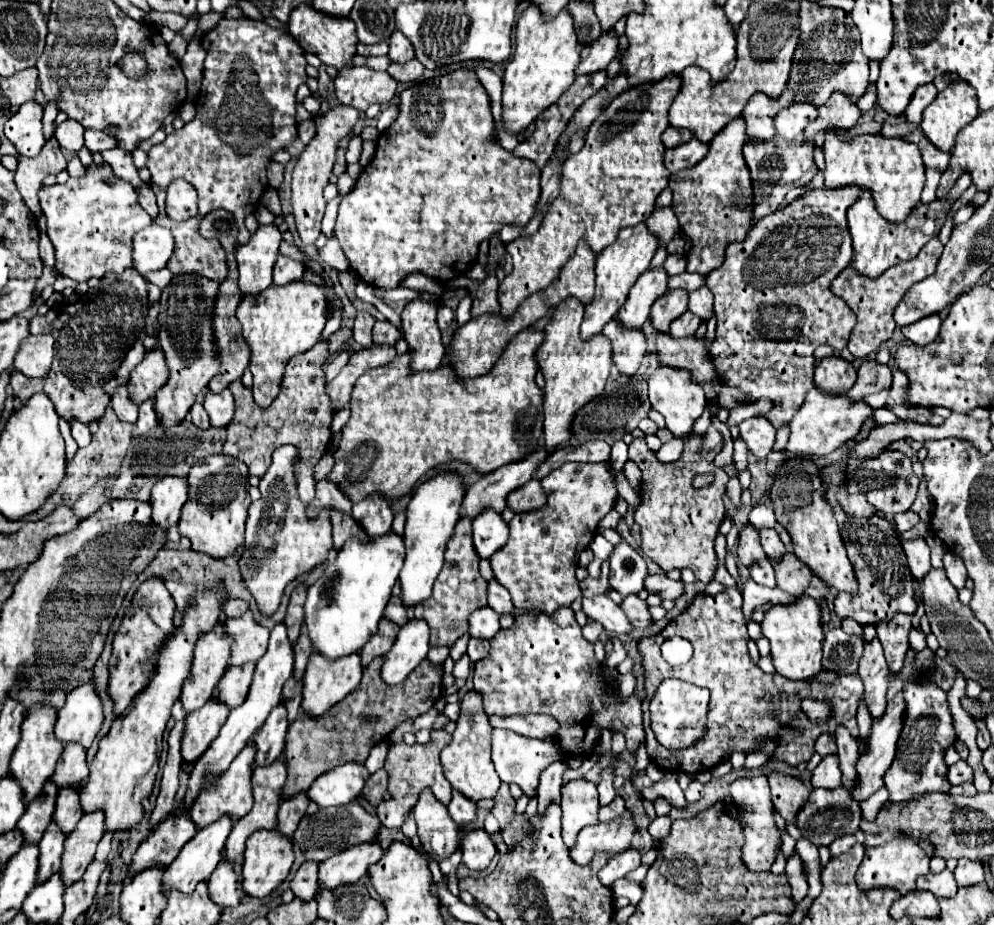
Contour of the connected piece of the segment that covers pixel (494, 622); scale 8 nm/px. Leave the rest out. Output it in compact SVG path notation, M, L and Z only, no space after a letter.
M478 608L478 612L472 612L470 614L470 630L468 634L472 638L494 638L496 632L500 630L500 624L498 624L498 614L492 610L492 608Z

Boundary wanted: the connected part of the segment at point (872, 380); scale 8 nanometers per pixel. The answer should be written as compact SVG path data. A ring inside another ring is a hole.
M866 360L866 362L862 362L862 366L858 370L858 380L856 380L854 388L846 394L846 398L852 404L860 402L868 394L890 388L890 382L892 382L892 370L888 366L878 364L874 360Z

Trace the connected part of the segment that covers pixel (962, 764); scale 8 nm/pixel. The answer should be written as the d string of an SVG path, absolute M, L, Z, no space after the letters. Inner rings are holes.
M966 760L956 762L956 764L950 766L950 770L948 770L948 780L950 780L952 786L964 784L964 782L972 782L972 778L974 778L974 770L966 764Z

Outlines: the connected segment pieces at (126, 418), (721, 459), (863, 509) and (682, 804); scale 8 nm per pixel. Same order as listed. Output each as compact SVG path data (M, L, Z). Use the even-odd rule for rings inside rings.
M126 386L116 388L116 392L110 396L110 404L112 404L114 412L118 414L118 418L122 422L130 422L130 424L136 422L136 418L138 418L138 406L128 398Z
M717 416L712 418L712 425L722 433L725 441L724 447L715 457L714 465L717 467L723 467L725 465L734 466L734 462L732 460L732 454L734 451L733 441L728 427L725 423L720 422Z
M840 486L840 492L836 494L836 500L842 506L842 510L846 512L846 516L870 518L870 516L880 514L872 504L868 504L866 496L862 496L862 494L848 494L846 486Z
M664 772L664 780L656 782L650 788L642 788L642 796L650 802L656 802L658 798L664 798L678 810L686 810L686 806L688 806L686 798L684 798L684 792L678 786L678 778L676 778L674 772Z

